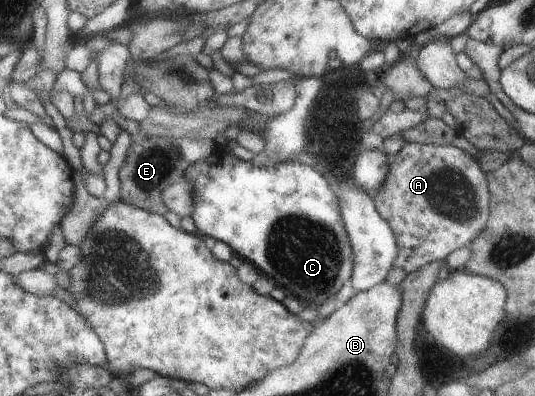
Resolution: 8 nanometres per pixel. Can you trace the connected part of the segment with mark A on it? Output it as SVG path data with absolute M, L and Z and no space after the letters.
M406 142L392 155L388 173L378 193L371 197L376 213L394 233L396 255L392 268L413 273L470 243L482 231L489 215L485 175L475 159L452 145Z

